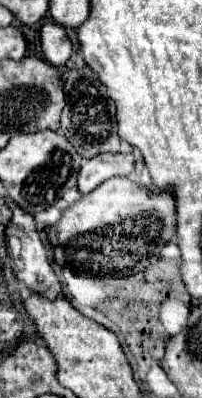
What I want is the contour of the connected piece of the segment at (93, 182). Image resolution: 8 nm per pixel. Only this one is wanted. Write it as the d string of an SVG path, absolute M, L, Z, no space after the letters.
M98 154L96 158L90 158L90 160L82 162L82 168L80 168L80 174L78 174L78 190L82 194L88 194L98 184L102 184L104 180L108 180L112 176L128 176L132 170L134 170L132 154Z

